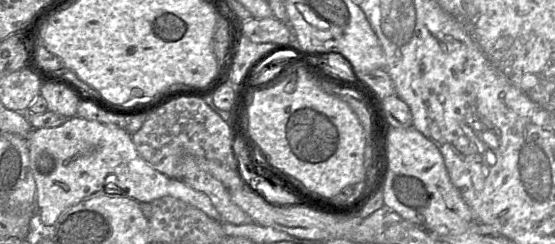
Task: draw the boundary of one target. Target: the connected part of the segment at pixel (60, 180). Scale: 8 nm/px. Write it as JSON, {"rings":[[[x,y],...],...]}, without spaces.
{"rings":[[[78,116],[58,127],[32,130],[28,140],[30,166],[36,183],[37,213],[44,225],[54,226],[66,209],[98,196],[129,197],[146,203],[171,196],[225,223],[206,194],[150,166],[137,152],[131,136],[125,129]]]}

